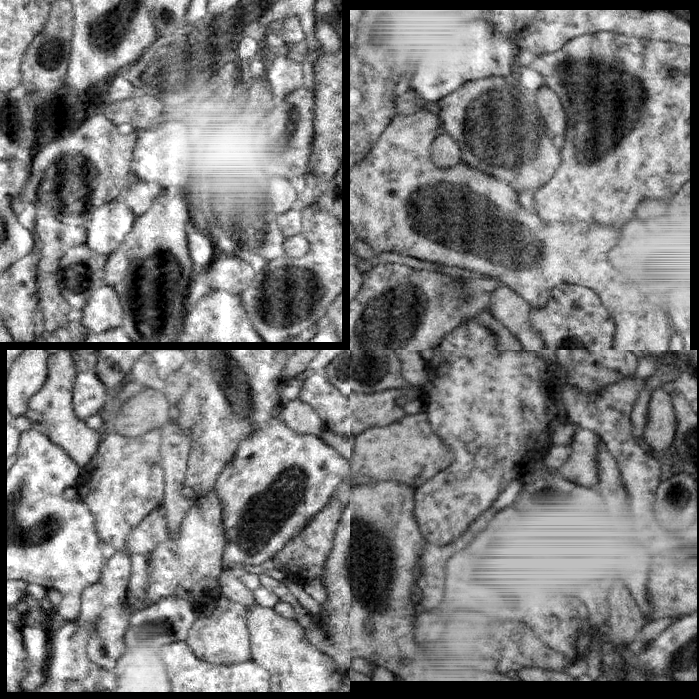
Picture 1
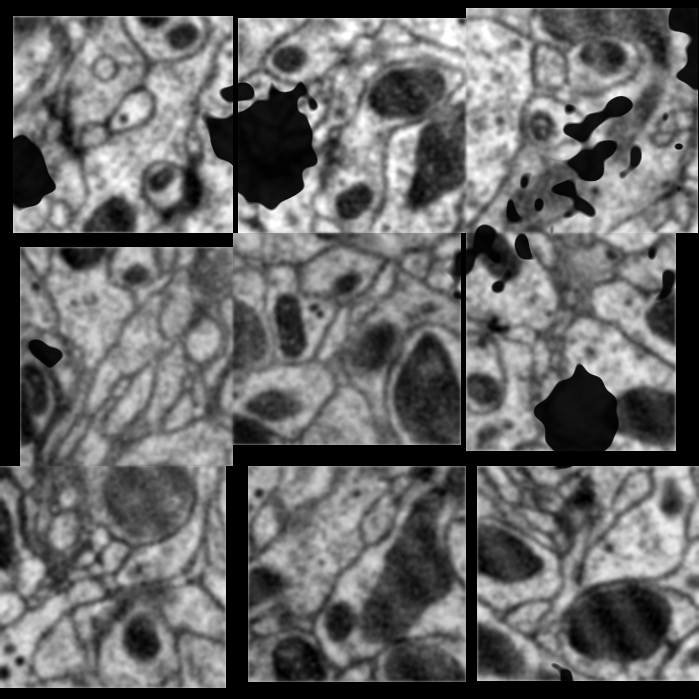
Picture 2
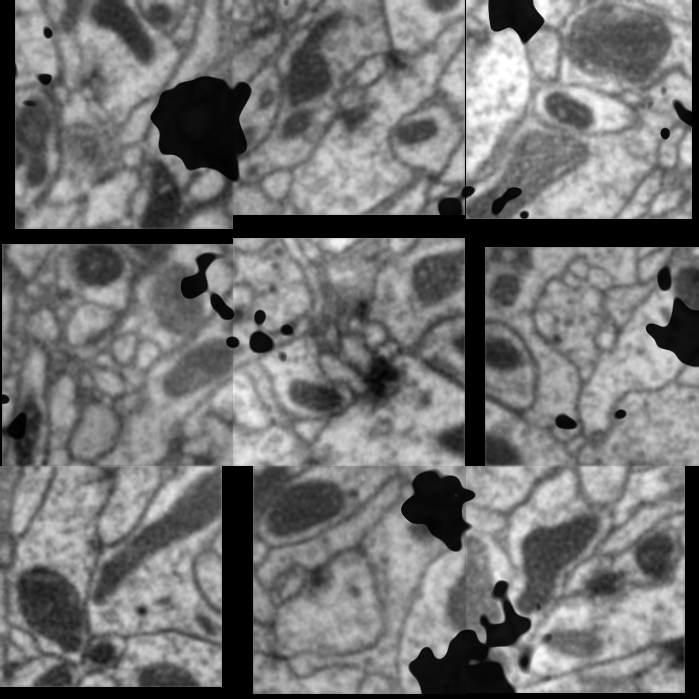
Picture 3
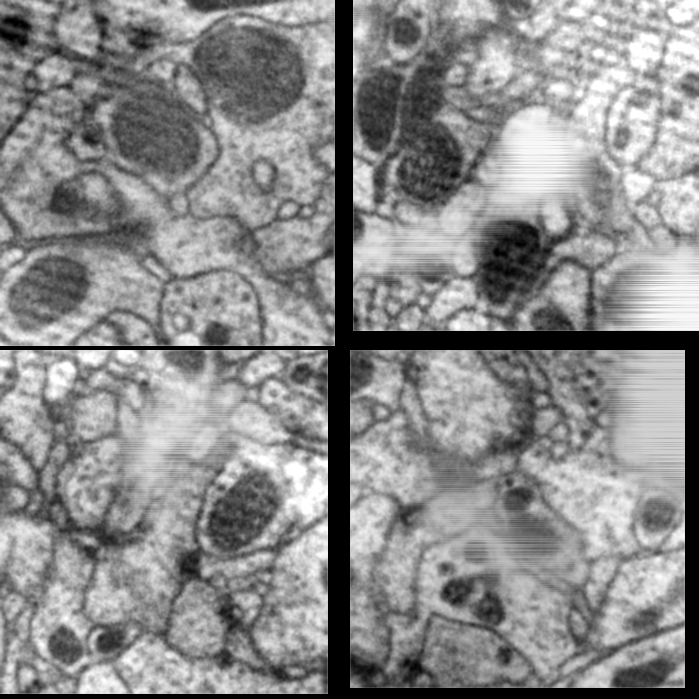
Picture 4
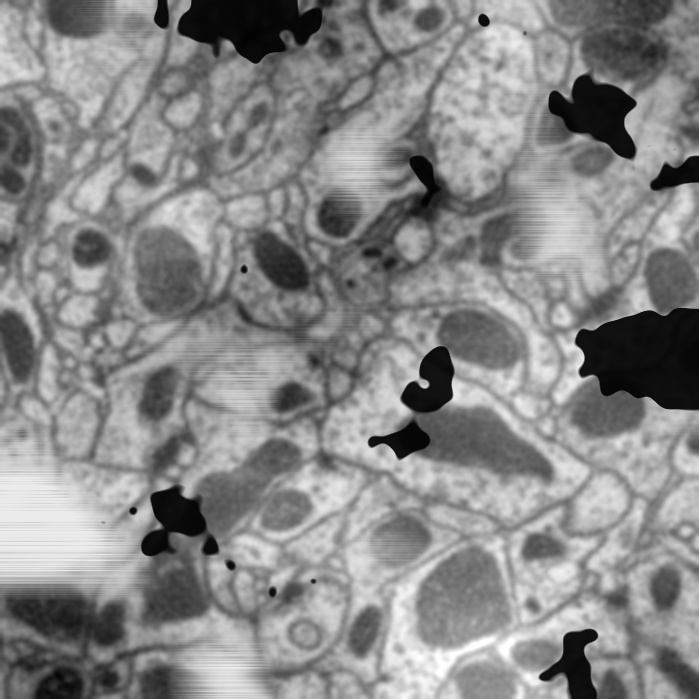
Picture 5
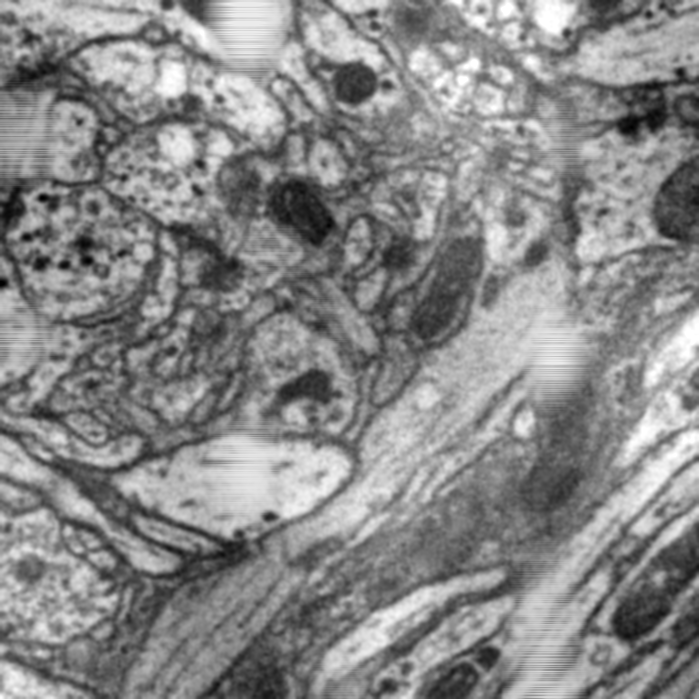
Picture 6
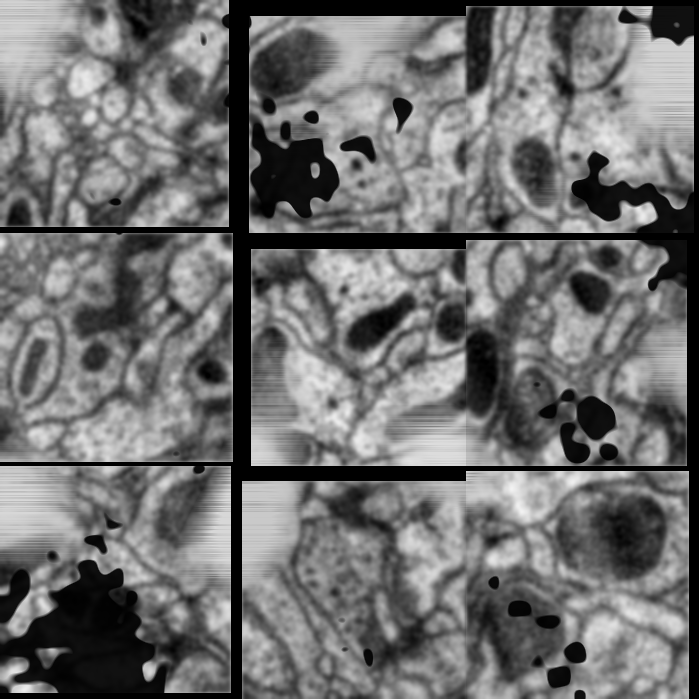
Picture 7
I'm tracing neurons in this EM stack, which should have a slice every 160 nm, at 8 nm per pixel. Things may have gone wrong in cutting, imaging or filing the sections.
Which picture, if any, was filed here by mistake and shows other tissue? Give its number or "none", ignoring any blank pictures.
6

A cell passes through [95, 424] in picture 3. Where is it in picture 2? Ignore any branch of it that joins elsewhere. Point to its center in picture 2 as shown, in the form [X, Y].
[61, 655]

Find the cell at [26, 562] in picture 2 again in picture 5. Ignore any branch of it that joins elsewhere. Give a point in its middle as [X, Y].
[48, 388]

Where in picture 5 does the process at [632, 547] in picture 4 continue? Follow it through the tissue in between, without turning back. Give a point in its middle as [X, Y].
[547, 562]

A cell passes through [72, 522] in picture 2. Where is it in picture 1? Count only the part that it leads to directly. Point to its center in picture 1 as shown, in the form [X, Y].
[104, 311]

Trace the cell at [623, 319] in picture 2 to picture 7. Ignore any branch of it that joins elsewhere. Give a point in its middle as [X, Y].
[259, 585]

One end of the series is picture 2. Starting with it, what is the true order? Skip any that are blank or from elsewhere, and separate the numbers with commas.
2, 5, 3, 7, 4, 1

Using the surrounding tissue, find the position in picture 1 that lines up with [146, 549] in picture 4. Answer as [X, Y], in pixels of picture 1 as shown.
[175, 546]

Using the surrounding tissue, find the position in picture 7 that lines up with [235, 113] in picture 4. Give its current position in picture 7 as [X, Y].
[589, 588]

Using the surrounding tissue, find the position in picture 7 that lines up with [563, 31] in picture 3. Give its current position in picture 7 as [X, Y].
[560, 517]

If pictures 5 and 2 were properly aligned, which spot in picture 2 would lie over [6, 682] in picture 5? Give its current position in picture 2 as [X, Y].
[254, 665]

